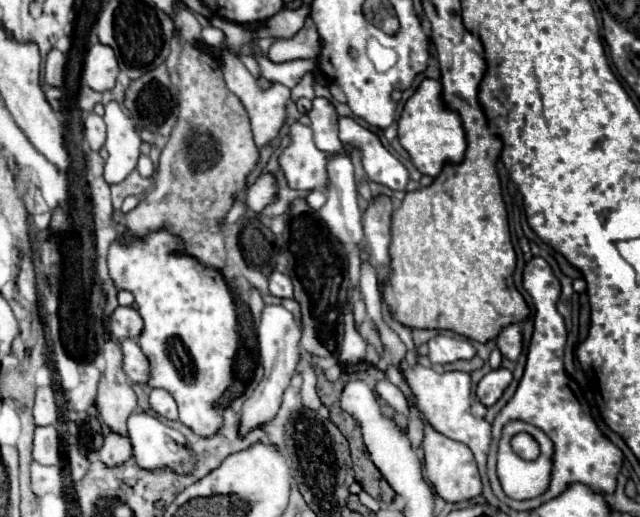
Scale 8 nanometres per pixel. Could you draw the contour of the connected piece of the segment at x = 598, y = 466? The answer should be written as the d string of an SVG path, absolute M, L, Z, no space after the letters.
M536 256L524 268L524 288L530 292L536 304L534 334L528 348L526 370L520 380L520 386L492 424L494 438L488 452L488 480L492 486L500 486L496 478L496 448L502 426L510 420L526 420L544 430L554 442L554 470L550 488L546 490L552 494L552 498L556 498L556 494L562 494L572 482L586 484L596 494L612 494L616 490L616 476L620 472L624 454L600 432L594 418L582 410L578 398L570 388L570 378L564 370L566 326L556 310L556 302L560 298L560 280L552 272L550 264L544 258Z

